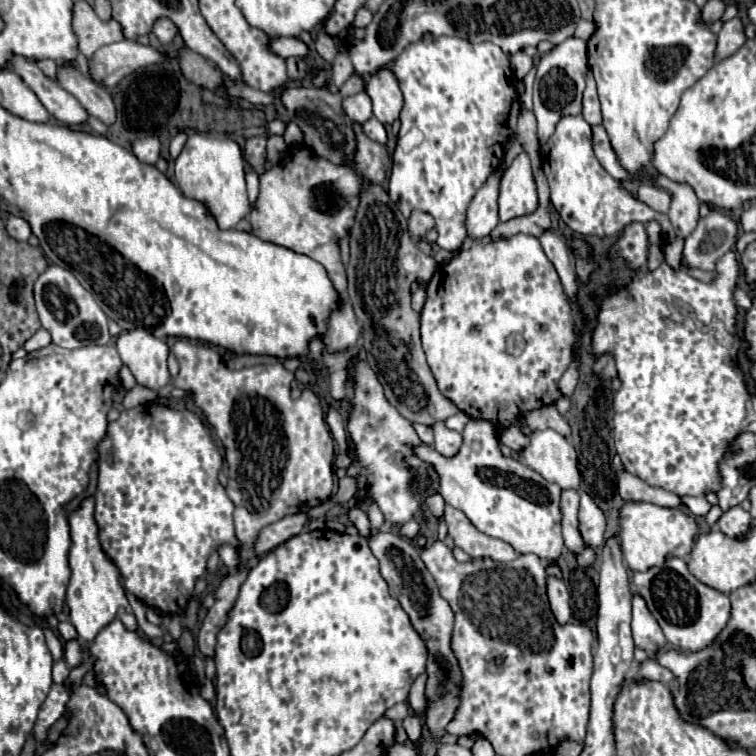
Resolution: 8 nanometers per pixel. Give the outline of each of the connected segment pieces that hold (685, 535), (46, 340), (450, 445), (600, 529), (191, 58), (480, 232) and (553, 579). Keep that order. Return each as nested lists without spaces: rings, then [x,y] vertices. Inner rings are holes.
[[[627,502],[621,508],[621,550],[629,570],[645,572],[663,564],[673,556],[687,556],[693,548],[697,534],[697,522],[691,514],[679,508],[659,508],[647,502]]]
[[[39,328],[39,330],[23,344],[23,348],[25,348],[27,352],[35,352],[35,350],[39,350],[39,348],[45,348],[47,344],[51,344],[51,336],[49,336],[47,330]]]
[[[443,422],[433,424],[431,428],[433,428],[433,434],[435,434],[435,442],[433,442],[435,450],[441,456],[447,456],[447,458],[455,456],[455,452],[459,452],[459,448],[463,444],[463,436],[459,432],[453,432],[453,430],[445,428]]]
[[[581,492],[581,508],[579,508],[579,530],[583,534],[583,540],[587,546],[601,546],[605,542],[605,516],[601,508],[595,504],[595,500]]]
[[[187,46],[179,50],[177,54],[177,60],[179,60],[179,66],[181,66],[181,72],[183,76],[197,84],[199,88],[207,88],[207,90],[215,90],[221,86],[221,70],[215,62],[203,58],[201,54],[189,50]]]
[[[493,172],[487,182],[477,190],[467,208],[467,234],[471,238],[487,236],[497,224],[497,196],[499,196],[501,172]]]
[[[547,576],[547,598],[551,604],[551,610],[559,624],[567,624],[571,618],[571,606],[569,606],[569,590],[565,582],[557,576]]]

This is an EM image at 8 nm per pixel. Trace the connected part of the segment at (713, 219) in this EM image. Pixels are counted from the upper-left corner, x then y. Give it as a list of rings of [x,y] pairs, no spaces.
[[[711,210],[707,218],[701,218],[691,236],[685,238],[681,266],[715,270],[717,260],[735,246],[737,224],[719,210]]]

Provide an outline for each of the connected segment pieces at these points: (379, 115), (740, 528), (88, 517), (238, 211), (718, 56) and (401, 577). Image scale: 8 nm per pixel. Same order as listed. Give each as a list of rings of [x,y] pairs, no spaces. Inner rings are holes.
[[[381,68],[379,72],[375,72],[369,78],[365,90],[373,100],[373,116],[379,122],[391,124],[399,118],[399,112],[403,108],[403,95],[391,68]]]
[[[731,506],[727,512],[721,514],[721,518],[717,520],[717,528],[721,532],[725,532],[727,536],[739,538],[747,532],[751,522],[751,514],[747,510],[743,510],[741,506]]]
[[[87,496],[81,500],[79,508],[69,514],[69,528],[71,528],[71,548],[69,548],[69,564],[73,570],[69,588],[67,588],[67,606],[71,622],[79,634],[81,640],[93,640],[101,628],[105,628],[111,620],[119,618],[129,630],[137,630],[135,614],[127,602],[125,588],[119,578],[117,566],[107,558],[99,544],[97,536],[97,524],[93,518],[95,512],[95,500],[93,496]]]
[[[191,134],[185,142],[183,152],[175,160],[175,180],[187,198],[193,198],[207,206],[207,212],[215,218],[221,230],[235,228],[235,224],[251,210],[245,190],[243,150],[231,138]]]
[[[733,18],[723,24],[721,32],[717,34],[717,50],[715,50],[715,62],[725,60],[727,56],[733,56],[743,44],[745,44],[745,32],[743,22],[739,18]]]
[[[375,532],[369,538],[369,548],[373,550],[375,558],[379,560],[381,576],[389,584],[391,596],[399,600],[401,608],[409,614],[413,628],[419,632],[419,636],[427,644],[429,680],[427,680],[425,696],[429,700],[429,708],[425,714],[425,722],[427,722],[427,730],[431,732],[433,738],[443,736],[445,726],[453,720],[455,710],[459,706],[459,688],[461,688],[461,678],[463,678],[457,658],[453,656],[451,646],[449,646],[451,630],[453,630],[453,612],[451,612],[449,604],[439,596],[433,576],[429,574],[423,560],[419,558],[419,550],[413,548],[407,538],[403,538],[397,532]]]

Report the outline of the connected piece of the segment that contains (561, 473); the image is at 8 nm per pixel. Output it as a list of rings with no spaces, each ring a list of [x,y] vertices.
[[[551,428],[529,434],[529,446],[523,448],[523,462],[561,488],[577,490],[581,486],[575,448]]]

